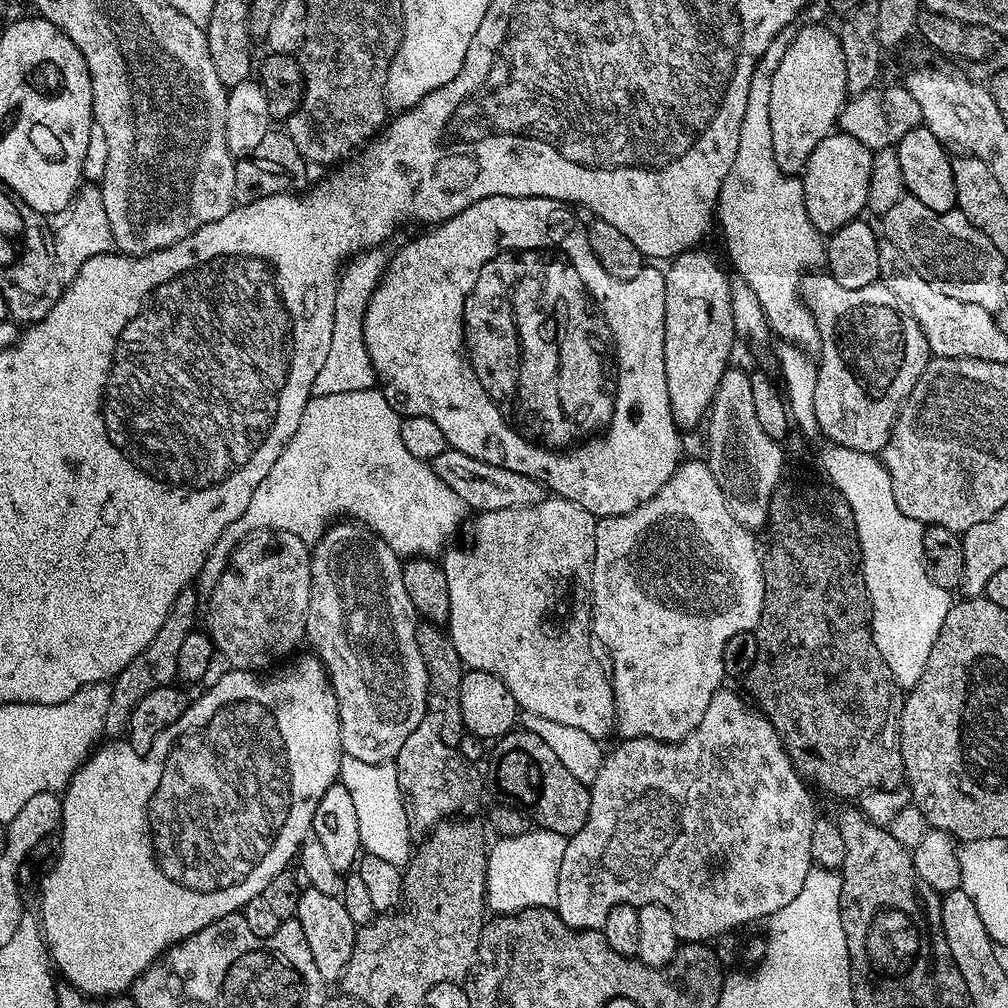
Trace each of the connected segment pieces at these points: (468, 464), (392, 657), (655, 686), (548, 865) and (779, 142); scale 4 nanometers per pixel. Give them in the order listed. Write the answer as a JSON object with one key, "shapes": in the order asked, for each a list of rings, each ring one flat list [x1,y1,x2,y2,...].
{"shapes":[[[455,450,438,454,438,458,430,462,430,467,443,484,454,490,454,494,458,494,461,505,468,507,469,504,470,507,476,508,477,513,507,508,529,508,531,504,541,504,546,499,544,485,534,477,478,462,478,458,470,458]],[[359,522,344,523,348,524,333,523,311,549,312,581,304,635,316,647,314,654,323,662,336,695,343,755,367,764,386,764,395,761,402,742,410,738,428,711,428,675,416,637,418,617,402,582,401,557,372,529]],[[703,459,681,463,675,474,660,485,657,492,646,502,642,502,634,510,621,516,601,516,596,521,596,553,592,563,590,581,590,632,602,647,608,651,612,659,610,679,612,693,616,703,615,731,625,740,660,740,663,742,679,742,690,735,702,722,702,714,710,706,710,698,721,691,725,683,722,650,726,650,726,642,734,638,734,634,751,632,756,627,764,605,764,561,761,549,756,549,757,533,750,528,743,528,732,517,726,498,714,482,714,474]],[[529,830,509,840,497,839,488,853,487,907,500,912,496,914,551,909,558,898,558,870,562,870,562,854,566,854,567,845,565,837,543,830]],[[828,28,802,29,795,39,791,39,770,88,770,138,774,142,774,158,785,176,803,173,810,154,814,154,814,146,832,135,837,127,847,96,846,67,839,35]]]}

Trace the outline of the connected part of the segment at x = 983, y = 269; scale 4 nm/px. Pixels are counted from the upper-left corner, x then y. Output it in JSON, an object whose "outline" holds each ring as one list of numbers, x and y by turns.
{"outline":[[904,195,882,218,883,239,889,240,898,250,909,266,922,278,945,292,958,302,974,302,988,312,999,313,1006,303,1004,296,1004,264,1006,257,1000,253,998,246,982,234,959,210,935,212,916,196]]}

